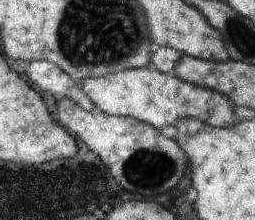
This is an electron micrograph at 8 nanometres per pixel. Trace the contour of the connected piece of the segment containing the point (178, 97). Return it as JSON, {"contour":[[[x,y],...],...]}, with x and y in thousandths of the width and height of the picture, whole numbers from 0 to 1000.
{"contour":[[[596,295],[553,314],[490,314],[404,350],[341,355],[325,364],[318,395],[380,500],[408,518],[529,536],[596,568],[616,591],[671,568],[690,573],[694,550],[725,536],[765,536],[804,568],[847,582],[890,577],[914,568],[914,550],[929,550],[914,459],[867,432],[859,414],[710,368]]]}

